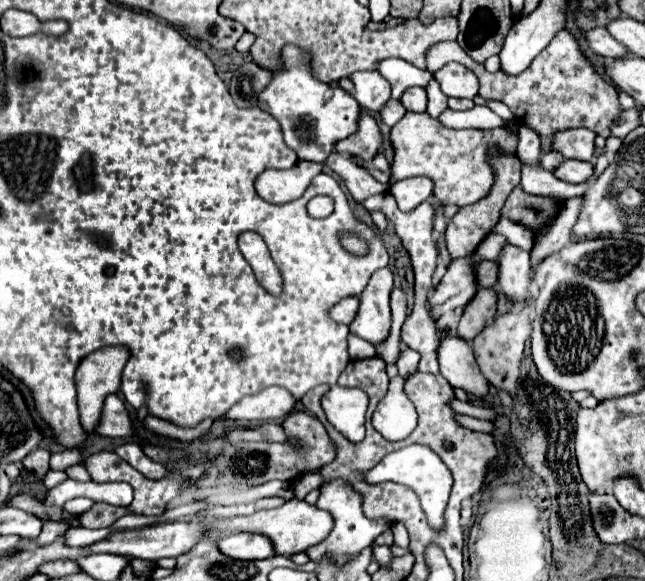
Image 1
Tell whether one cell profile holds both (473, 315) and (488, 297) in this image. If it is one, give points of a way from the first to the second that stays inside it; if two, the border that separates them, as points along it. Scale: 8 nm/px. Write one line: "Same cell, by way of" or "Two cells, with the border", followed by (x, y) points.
Same cell, by way of (481, 306)

